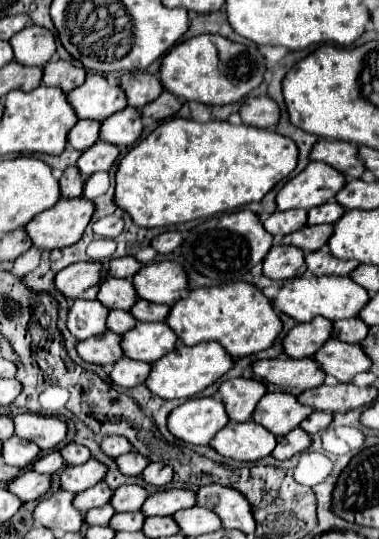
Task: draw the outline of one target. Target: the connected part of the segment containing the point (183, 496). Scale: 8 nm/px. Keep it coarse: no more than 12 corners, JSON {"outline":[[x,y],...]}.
{"outline":[[191,489],[149,495],[141,511],[173,515],[195,505]]}

